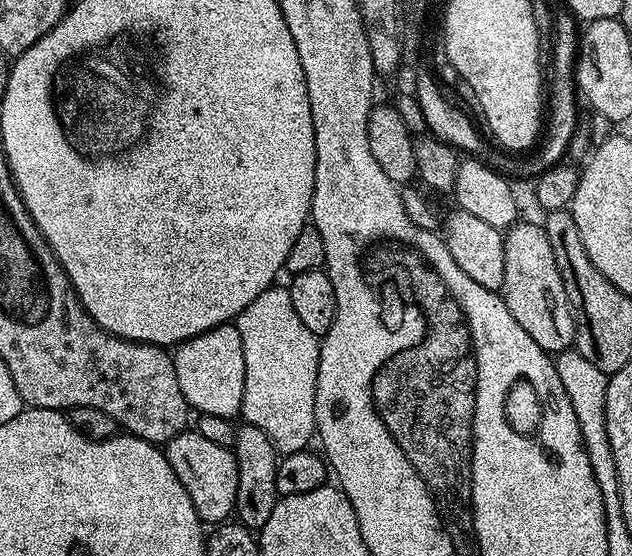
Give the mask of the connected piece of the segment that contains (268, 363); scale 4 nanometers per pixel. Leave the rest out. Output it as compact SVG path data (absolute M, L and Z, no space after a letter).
M273 287L262 291L262 295L258 295L258 299L254 299L254 303L247 305L234 322L236 328L241 333L242 351L245 357L245 391L242 417L247 424L253 425L257 429L264 431L271 439L273 446L276 448L277 454L297 453L303 449L309 448L310 442L316 433L316 384L318 383L318 363L320 362L320 343L321 338L315 337L313 333L307 329L302 323L302 319L298 319L297 313L294 311L294 303L290 303L290 295L287 288Z

